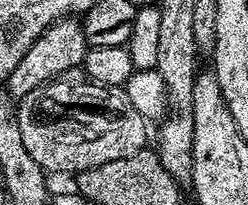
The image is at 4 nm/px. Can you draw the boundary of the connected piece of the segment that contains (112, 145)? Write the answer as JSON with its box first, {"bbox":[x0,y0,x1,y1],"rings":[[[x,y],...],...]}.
{"bbox":[16,85,148,175],"rings":[[[66,85],[58,93],[58,102],[46,109],[47,117],[42,114],[41,88],[28,91],[16,105],[18,122],[20,123],[20,135],[24,135],[24,147],[28,147],[28,155],[40,163],[47,174],[71,173],[77,175],[91,169],[100,167],[100,163],[112,163],[112,159],[124,159],[128,155],[136,155],[136,151],[147,148],[146,128],[148,122],[145,117],[132,107],[132,99],[128,99],[125,88],[117,85]]]}

